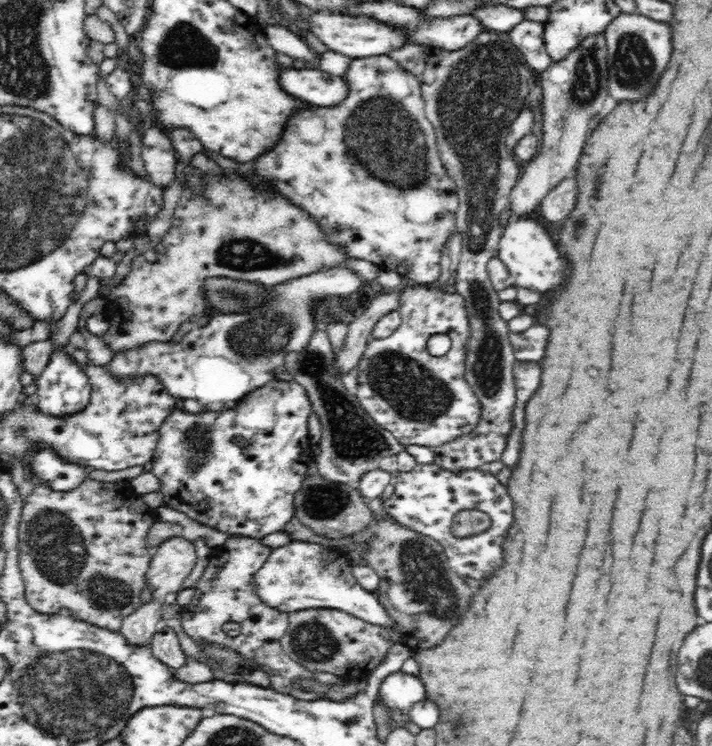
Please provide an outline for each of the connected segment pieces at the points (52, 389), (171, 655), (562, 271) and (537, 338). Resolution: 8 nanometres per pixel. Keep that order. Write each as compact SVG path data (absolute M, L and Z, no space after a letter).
M69 346L57 348L51 355L48 364L44 367L42 374L35 380L37 391L35 401L41 412L49 416L64 418L70 414L78 414L90 404L92 385L85 367L72 361Z
M160 627L156 634L152 635L148 645L152 654L170 668L177 669L185 663L186 654L171 627Z
M533 215L512 216L501 232L498 246L497 257L508 267L514 286L526 287L526 289L543 294L554 290L554 286L558 288L566 276L568 264L562 260L558 248L554 246L554 242L548 236L548 232L544 230L544 226L541 226Z
M534 324L524 332L510 332L508 337L518 361L540 362L542 360L544 350L546 350L546 340L548 340L546 326Z

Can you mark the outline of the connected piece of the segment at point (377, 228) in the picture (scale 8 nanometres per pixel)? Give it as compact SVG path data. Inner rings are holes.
M387 54L352 59L346 70L345 78L345 83L348 85L347 97L331 107L314 106L294 111L294 114L291 114L286 121L282 136L279 136L273 144L274 148L267 150L252 161L253 172L256 172L260 178L269 180L275 186L275 190L283 194L286 200L290 200L290 203L308 212L308 215L320 225L328 242L341 246L351 258L362 259L395 270L408 283L436 285L440 278L440 261L444 245L448 237L457 230L456 213L459 208L459 196L454 179L448 175L442 164L435 129L425 113L421 84L414 74L402 69Z

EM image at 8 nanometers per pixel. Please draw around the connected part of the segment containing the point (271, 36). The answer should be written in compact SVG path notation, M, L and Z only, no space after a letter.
M266 24L265 33L268 43L277 52L292 56L306 64L311 62L314 52L304 40L300 39L290 29L283 25Z

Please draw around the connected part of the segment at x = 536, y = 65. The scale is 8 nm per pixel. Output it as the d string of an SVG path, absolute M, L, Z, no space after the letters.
M522 19L508 33L507 37L511 44L516 45L522 52L528 67L531 67L538 74L553 64L544 44L542 23Z

